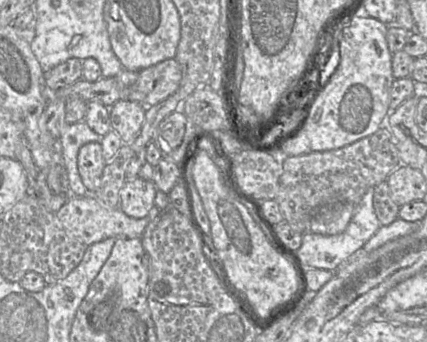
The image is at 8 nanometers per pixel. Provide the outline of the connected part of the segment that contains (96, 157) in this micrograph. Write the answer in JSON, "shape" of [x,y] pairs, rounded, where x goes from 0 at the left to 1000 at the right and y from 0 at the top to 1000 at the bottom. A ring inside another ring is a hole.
{"shape":[[[208,415],[187,433],[180,488],[206,567],[230,553],[246,485],[234,415]]]}

